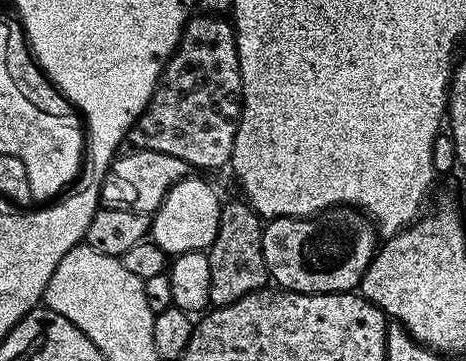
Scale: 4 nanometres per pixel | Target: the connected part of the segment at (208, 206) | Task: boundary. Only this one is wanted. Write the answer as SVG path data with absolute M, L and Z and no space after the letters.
M204 176L184 177L167 191L163 203L151 217L151 239L166 255L200 253L208 250L221 226L223 201L204 181Z

